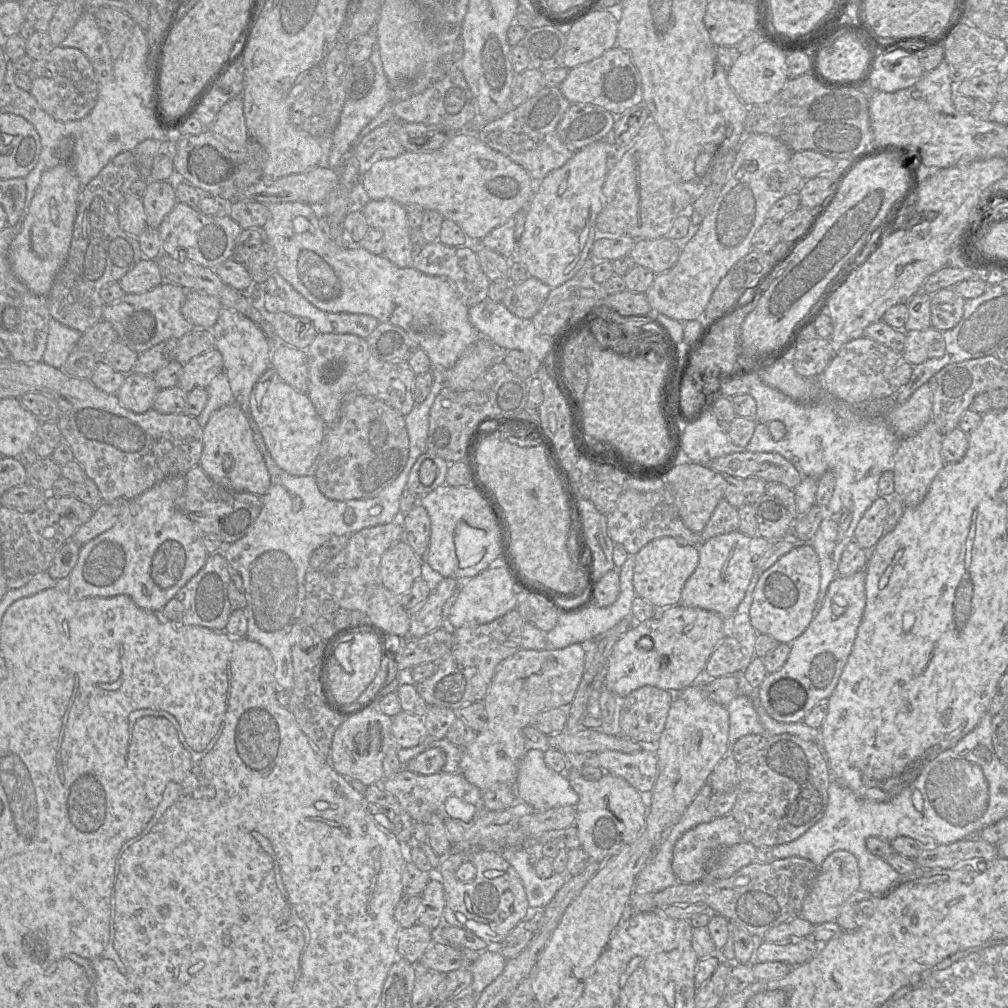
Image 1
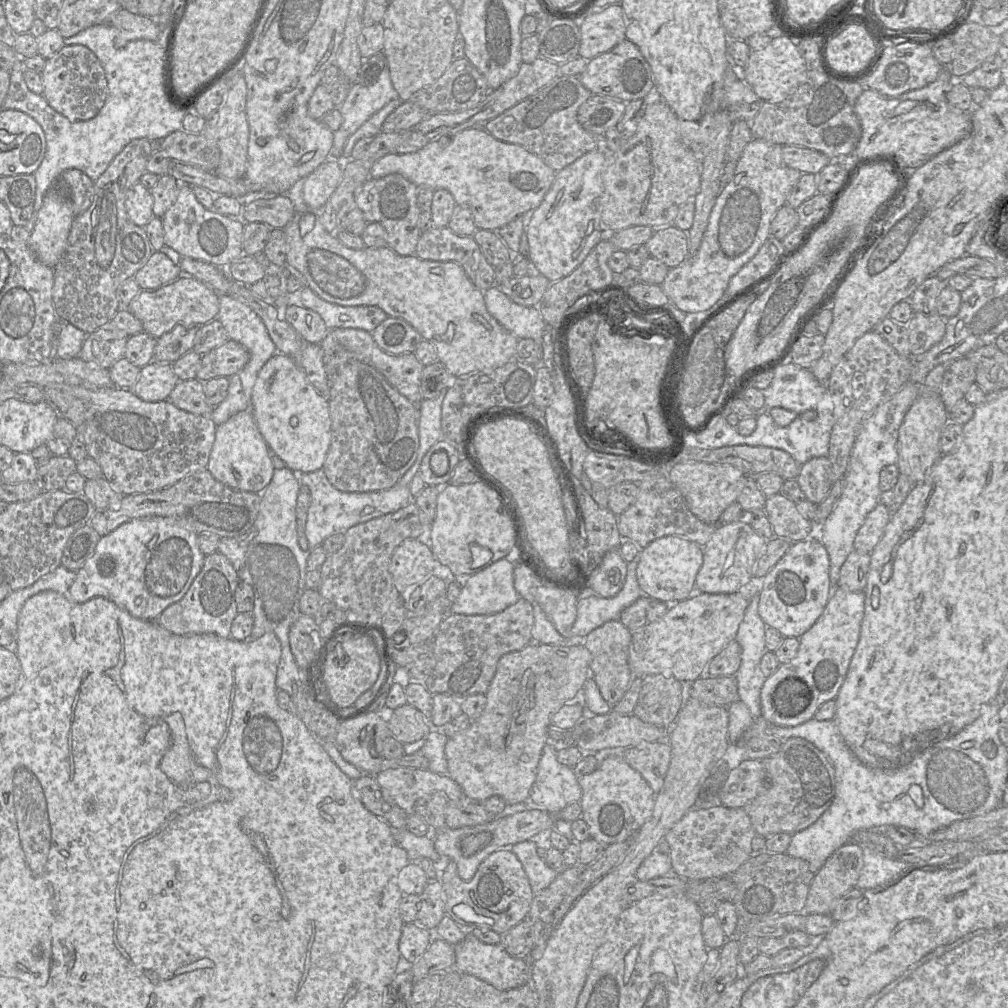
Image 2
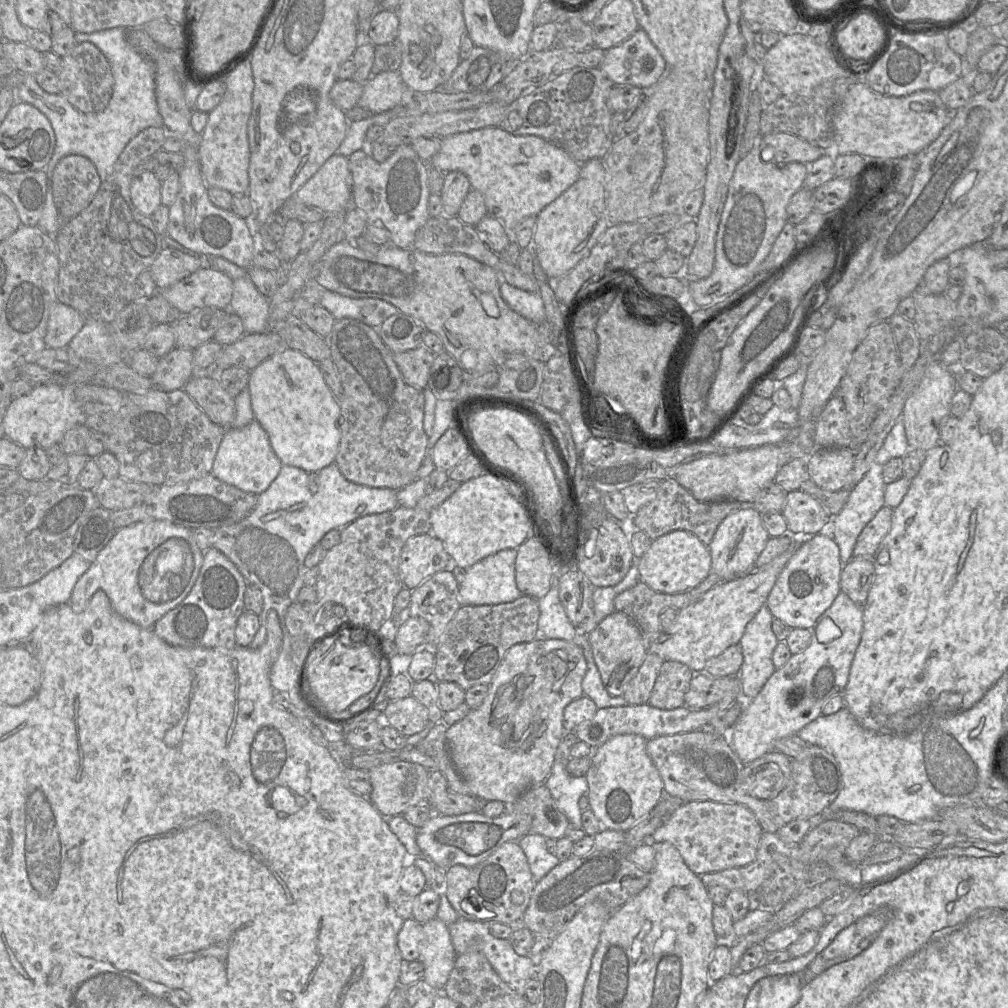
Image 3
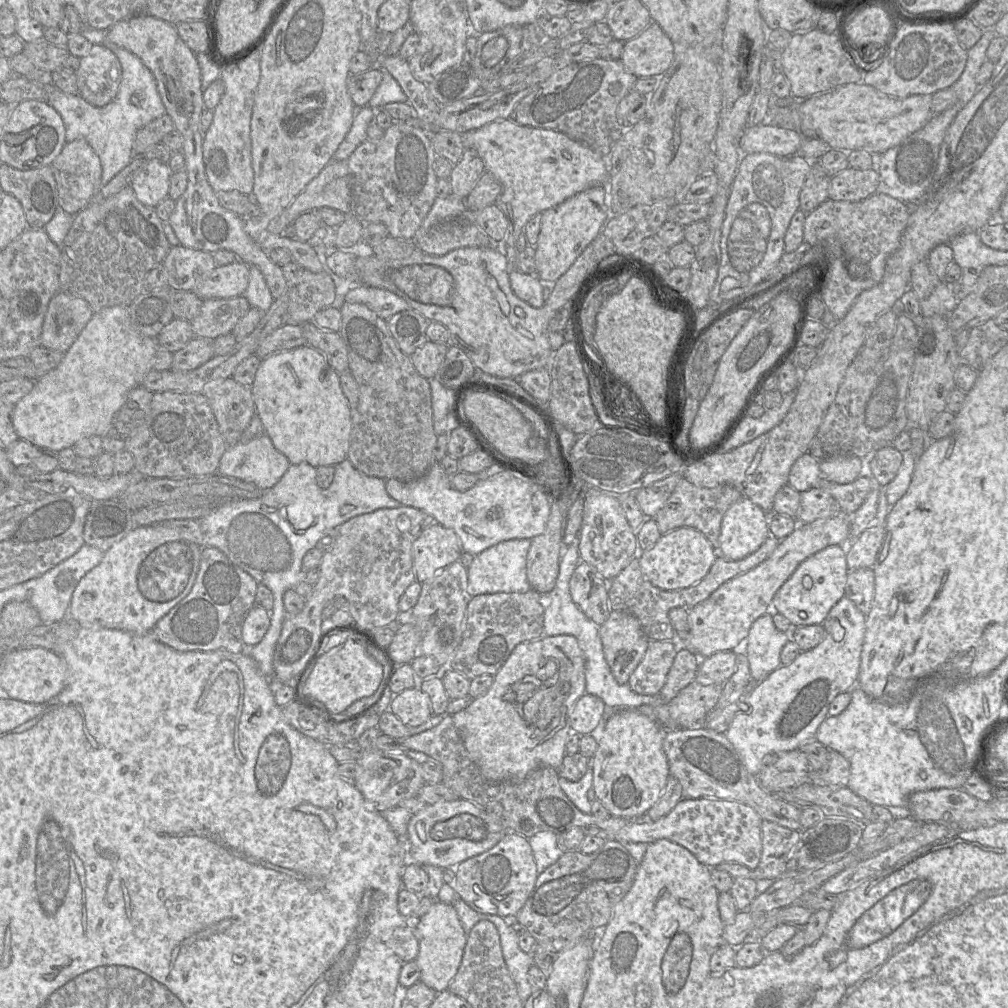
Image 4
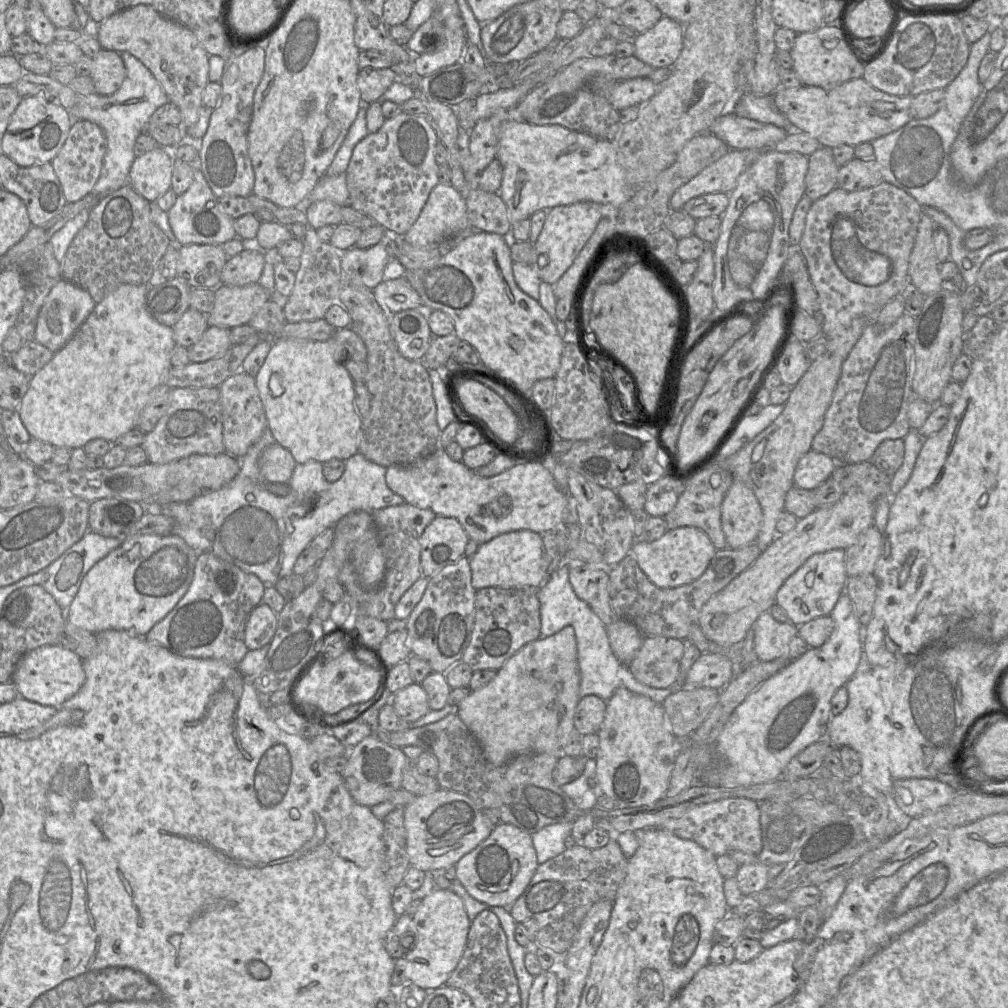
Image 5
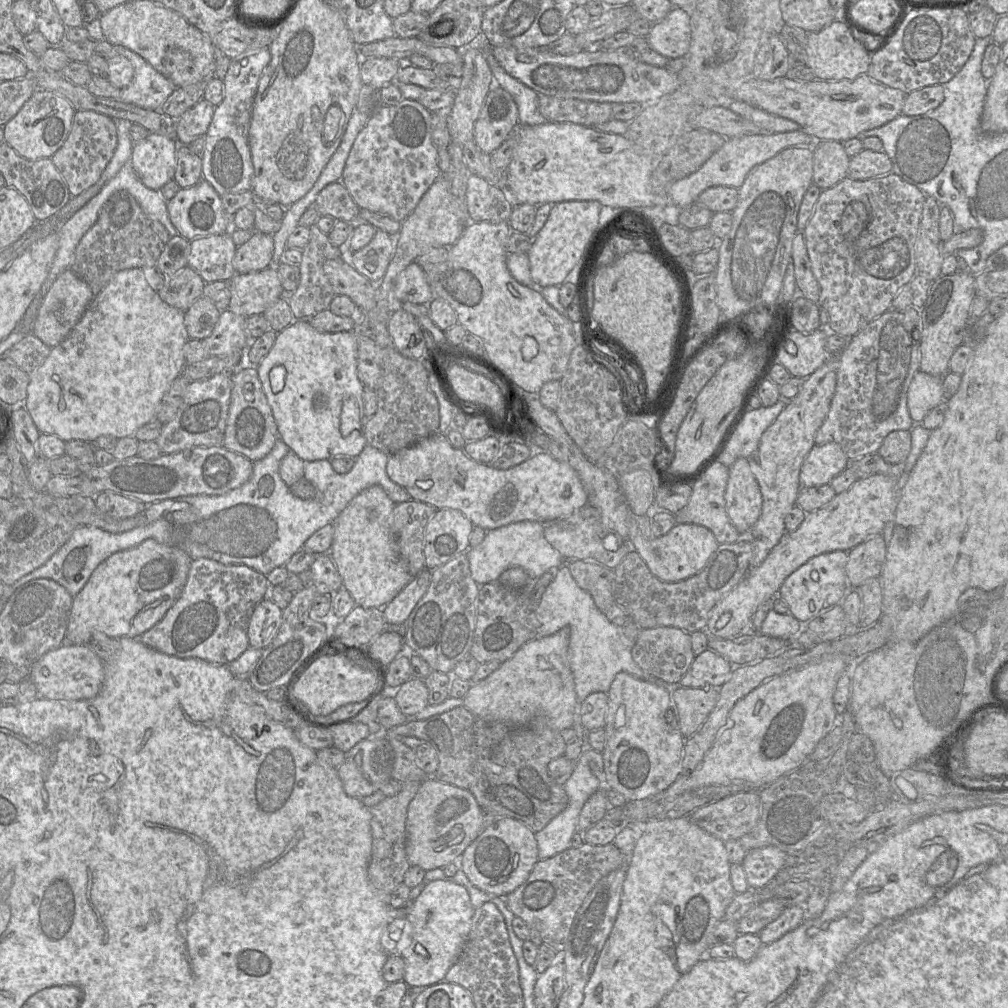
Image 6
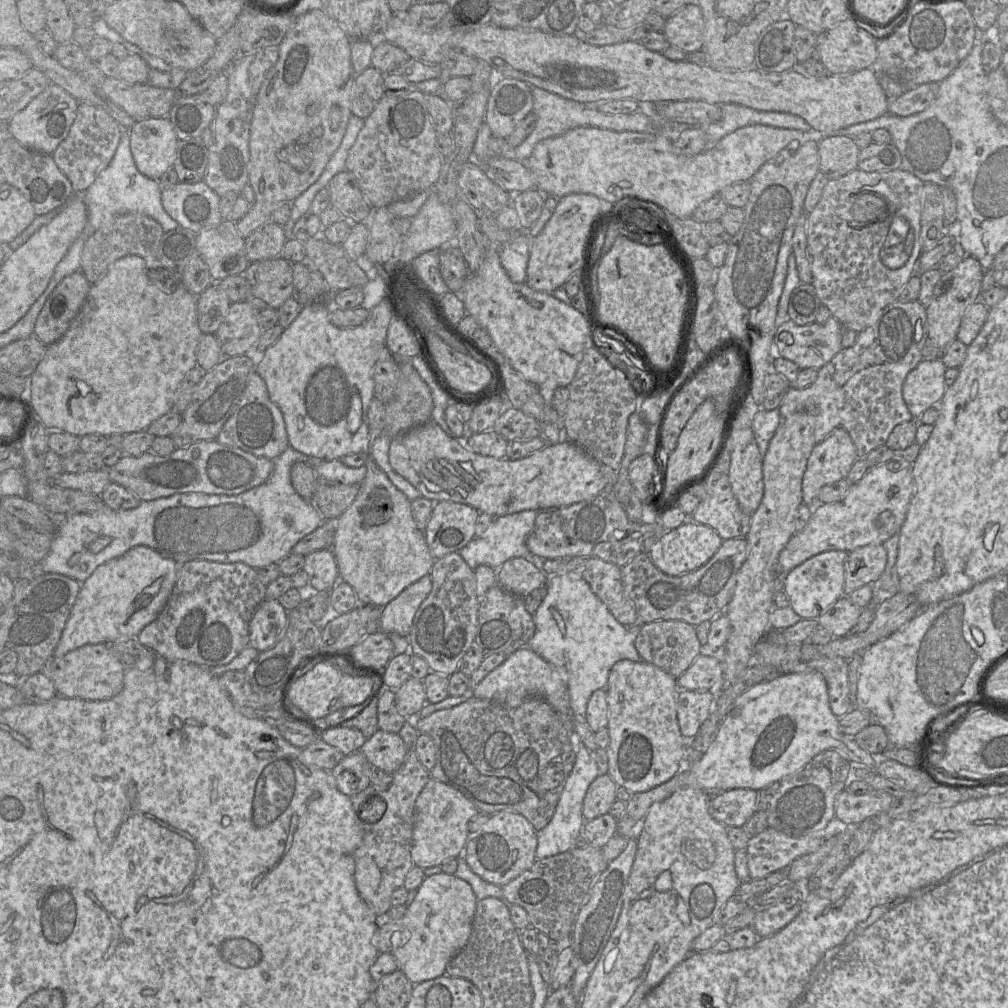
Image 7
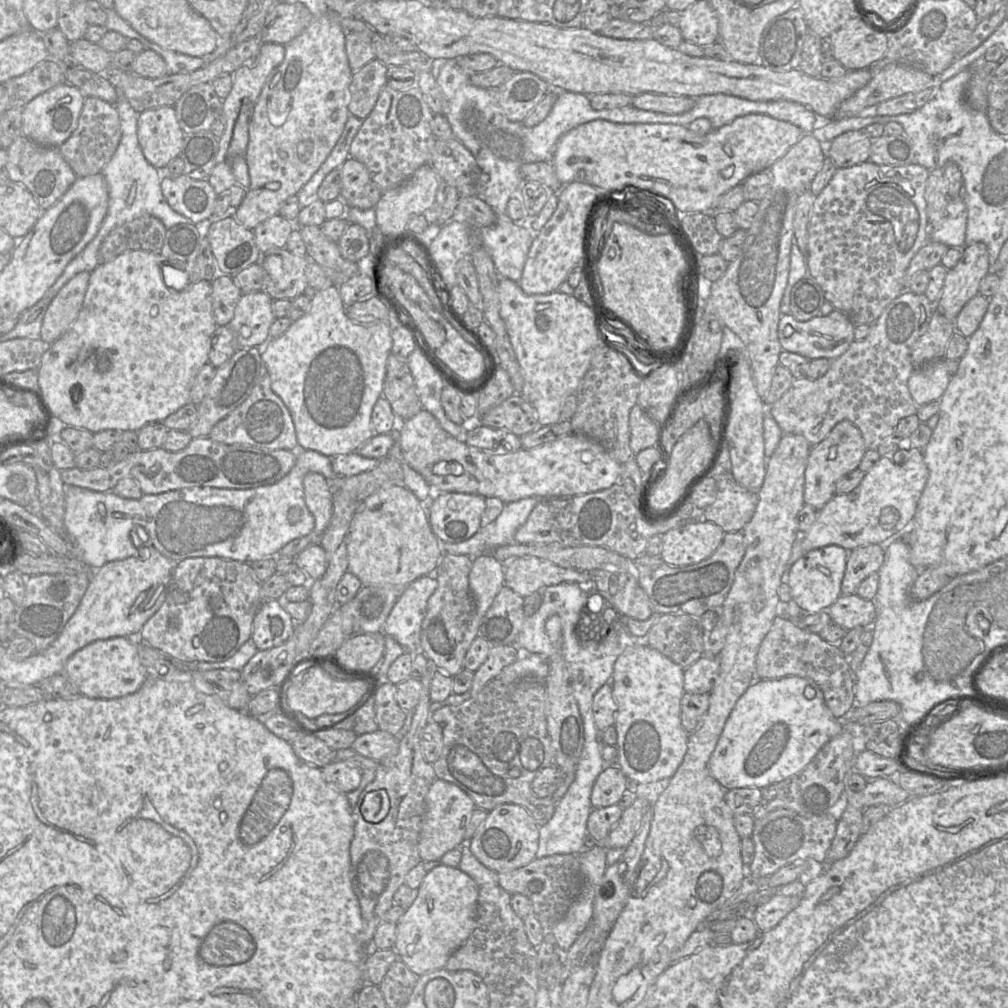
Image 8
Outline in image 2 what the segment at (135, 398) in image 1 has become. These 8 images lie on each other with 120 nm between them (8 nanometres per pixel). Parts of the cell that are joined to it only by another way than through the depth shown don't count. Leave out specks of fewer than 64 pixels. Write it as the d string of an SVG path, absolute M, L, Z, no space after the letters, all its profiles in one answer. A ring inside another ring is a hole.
M150 362L140 368L140 375L130 389L146 402L167 400L180 380L174 373L172 363Z

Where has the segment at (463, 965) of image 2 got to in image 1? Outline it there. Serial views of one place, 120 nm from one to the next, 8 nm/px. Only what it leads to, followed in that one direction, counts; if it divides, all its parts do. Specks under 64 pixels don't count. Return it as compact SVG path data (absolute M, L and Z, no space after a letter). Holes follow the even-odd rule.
M495 948L480 952L478 958L467 963L473 975L470 992L480 994L503 972L507 959Z

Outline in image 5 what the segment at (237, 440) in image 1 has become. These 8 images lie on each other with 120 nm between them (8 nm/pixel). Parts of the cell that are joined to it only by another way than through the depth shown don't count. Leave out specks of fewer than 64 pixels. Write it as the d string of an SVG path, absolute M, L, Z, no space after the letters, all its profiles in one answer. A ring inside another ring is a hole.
M277 442L269 445L259 458L263 479L273 483L289 483L296 465L291 452Z

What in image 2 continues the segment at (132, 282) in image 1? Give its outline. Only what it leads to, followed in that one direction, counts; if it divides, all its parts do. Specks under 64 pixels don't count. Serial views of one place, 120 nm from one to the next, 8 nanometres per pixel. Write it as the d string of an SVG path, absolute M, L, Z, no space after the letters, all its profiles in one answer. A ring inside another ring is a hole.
M155 251L133 278L141 290L155 290L174 281L181 274L180 267L166 254Z

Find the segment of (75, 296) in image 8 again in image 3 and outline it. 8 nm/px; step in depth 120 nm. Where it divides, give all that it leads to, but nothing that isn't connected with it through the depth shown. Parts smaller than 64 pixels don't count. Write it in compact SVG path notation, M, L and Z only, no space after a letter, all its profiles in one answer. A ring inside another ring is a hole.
M56 302L47 322L47 332L44 339L46 347L68 347L85 323L85 319L74 308Z

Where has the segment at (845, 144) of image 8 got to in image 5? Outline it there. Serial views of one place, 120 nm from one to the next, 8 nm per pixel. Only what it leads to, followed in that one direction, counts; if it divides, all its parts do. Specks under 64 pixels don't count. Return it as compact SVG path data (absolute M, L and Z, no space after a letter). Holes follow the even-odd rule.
M821 146L808 156L808 171L805 176L805 195L815 201L837 187L839 168L833 148Z

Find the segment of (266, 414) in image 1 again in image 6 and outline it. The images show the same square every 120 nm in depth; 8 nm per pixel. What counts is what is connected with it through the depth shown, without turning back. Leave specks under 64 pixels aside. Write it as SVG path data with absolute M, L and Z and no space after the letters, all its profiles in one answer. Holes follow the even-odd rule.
M308 319L295 320L288 327L277 333L274 345L257 367L263 391L277 424L279 438L281 438L290 447L290 449L305 462L330 460L335 456L357 457L367 445L366 437L363 431L363 425L366 421L362 398L365 387L357 374L357 354L358 341L357 334L354 330L337 333L323 333L315 330Z

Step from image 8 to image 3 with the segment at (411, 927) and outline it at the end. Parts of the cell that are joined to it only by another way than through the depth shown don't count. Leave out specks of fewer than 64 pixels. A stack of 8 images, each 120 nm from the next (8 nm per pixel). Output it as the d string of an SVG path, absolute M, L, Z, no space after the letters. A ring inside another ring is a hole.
M437 917L425 922L418 958L425 967L424 981L442 991L456 957L448 925Z

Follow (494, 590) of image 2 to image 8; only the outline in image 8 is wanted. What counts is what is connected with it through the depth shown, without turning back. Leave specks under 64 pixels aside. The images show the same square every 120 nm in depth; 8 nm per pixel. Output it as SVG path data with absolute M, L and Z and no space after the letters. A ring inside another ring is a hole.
M527 497L505 503L497 518L479 530L469 539L459 543L449 543L438 538L438 546L443 554L461 554L476 558L493 549L514 541L517 529L525 523L530 512L542 498Z

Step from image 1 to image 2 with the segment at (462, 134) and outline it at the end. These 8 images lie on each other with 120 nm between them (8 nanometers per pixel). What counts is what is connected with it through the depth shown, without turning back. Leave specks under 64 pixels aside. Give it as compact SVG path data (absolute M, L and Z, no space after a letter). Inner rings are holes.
M472 127L454 136L433 139L414 153L387 154L374 163L369 176L371 179L379 179L390 174L400 174L416 186L426 185L435 191L445 189L452 194L458 206L471 211L477 229L498 231L514 218L540 205L553 183L555 173L541 158L522 146L500 141L484 128Z

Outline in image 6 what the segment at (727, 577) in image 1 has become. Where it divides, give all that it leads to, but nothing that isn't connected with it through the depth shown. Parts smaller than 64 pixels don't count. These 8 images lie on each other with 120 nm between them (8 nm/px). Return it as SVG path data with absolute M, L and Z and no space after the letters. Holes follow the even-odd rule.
M738 458L729 467L724 499L731 523L739 533L747 535L762 507L762 495L748 458Z

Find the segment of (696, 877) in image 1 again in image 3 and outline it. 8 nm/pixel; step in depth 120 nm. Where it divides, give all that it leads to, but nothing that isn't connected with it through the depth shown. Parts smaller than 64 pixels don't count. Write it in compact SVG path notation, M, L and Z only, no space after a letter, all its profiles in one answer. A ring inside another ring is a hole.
M706 800L681 802L654 831L650 841L672 843L688 868L700 876L750 864L756 858L762 834L761 825L747 807Z

